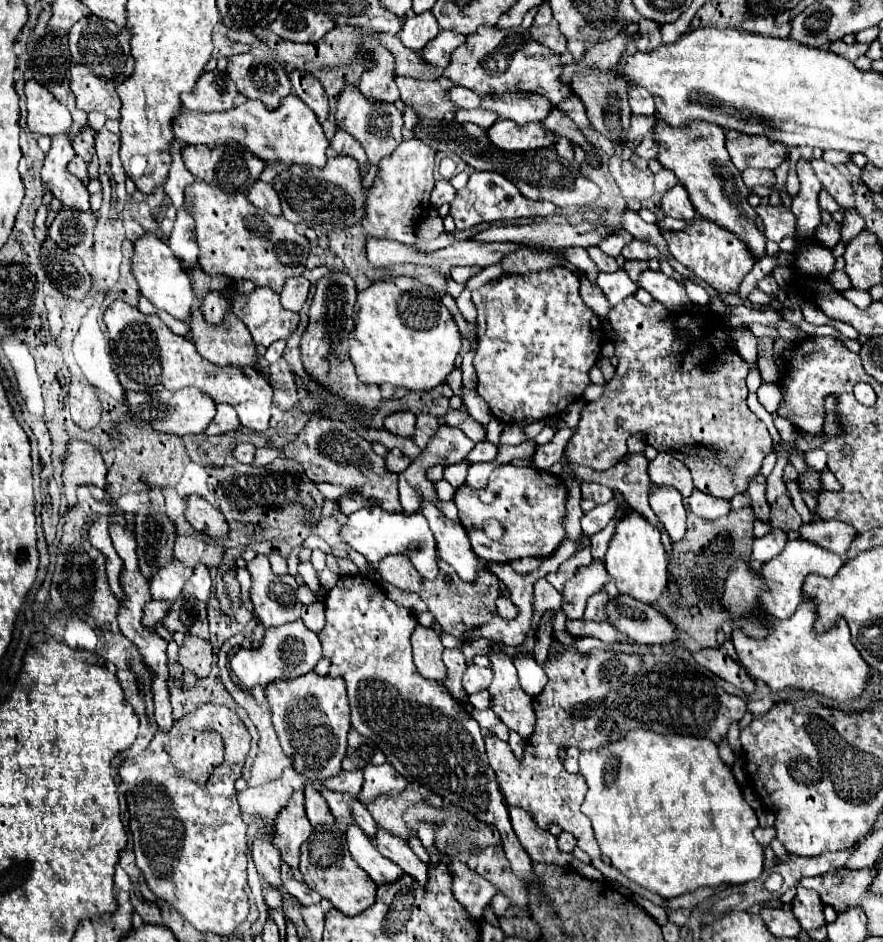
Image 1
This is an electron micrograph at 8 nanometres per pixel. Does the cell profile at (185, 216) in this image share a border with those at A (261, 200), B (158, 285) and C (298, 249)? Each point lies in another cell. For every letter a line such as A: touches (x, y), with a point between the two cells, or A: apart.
A: apart
B: touches (176, 256)
C: touches (194, 230)

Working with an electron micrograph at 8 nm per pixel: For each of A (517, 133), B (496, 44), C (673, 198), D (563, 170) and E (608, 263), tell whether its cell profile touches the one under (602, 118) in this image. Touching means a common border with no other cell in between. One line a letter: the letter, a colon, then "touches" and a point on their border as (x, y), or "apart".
A: apart
B: touches (572, 87)
C: apart
D: apart
E: apart

